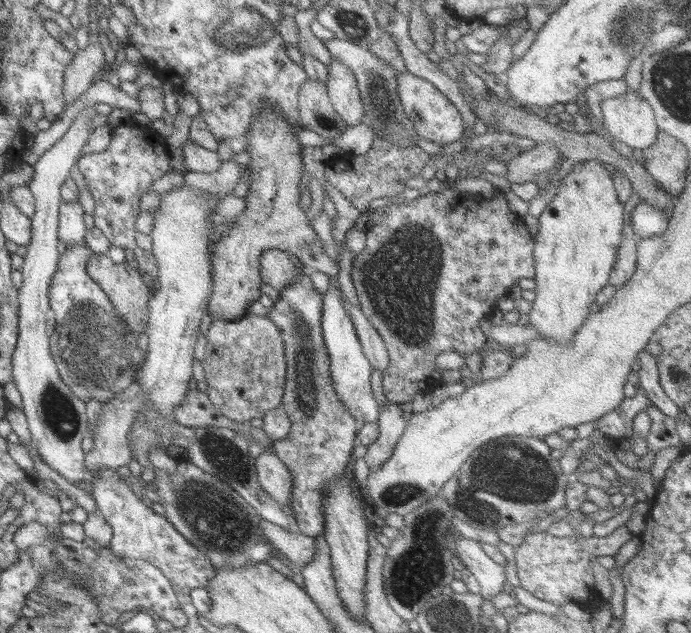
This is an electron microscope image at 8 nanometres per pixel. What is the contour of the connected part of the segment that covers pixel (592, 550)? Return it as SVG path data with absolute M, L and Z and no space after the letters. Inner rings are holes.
M623 525L603 538L556 538L544 531L526 535L514 549L515 572L520 587L527 590L531 596L561 608L568 604L573 596L585 596L589 590L594 589L590 567L592 560L599 556L615 556L621 545L632 536Z

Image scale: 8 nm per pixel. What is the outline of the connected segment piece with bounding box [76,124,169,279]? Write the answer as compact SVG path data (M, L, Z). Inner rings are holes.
M124 126L112 128L111 139L105 150L86 153L76 160L77 170L82 174L94 202L93 224L103 233L109 244L127 248L134 254L137 270L155 279L157 268L149 250L137 247L133 234L134 222L139 209L139 198L145 194L154 180L169 172L169 161L165 153L164 136L153 132L148 126Z

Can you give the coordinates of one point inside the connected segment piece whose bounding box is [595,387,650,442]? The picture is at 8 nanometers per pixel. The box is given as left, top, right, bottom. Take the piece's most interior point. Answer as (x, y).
(616, 424)

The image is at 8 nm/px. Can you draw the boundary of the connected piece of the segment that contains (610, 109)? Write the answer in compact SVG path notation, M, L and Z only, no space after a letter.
M627 90L621 95L603 99L599 107L601 116L603 116L602 126L607 130L607 134L616 141L637 150L644 150L655 141L658 129L655 125L654 114L647 101L643 100L643 97L637 92Z

